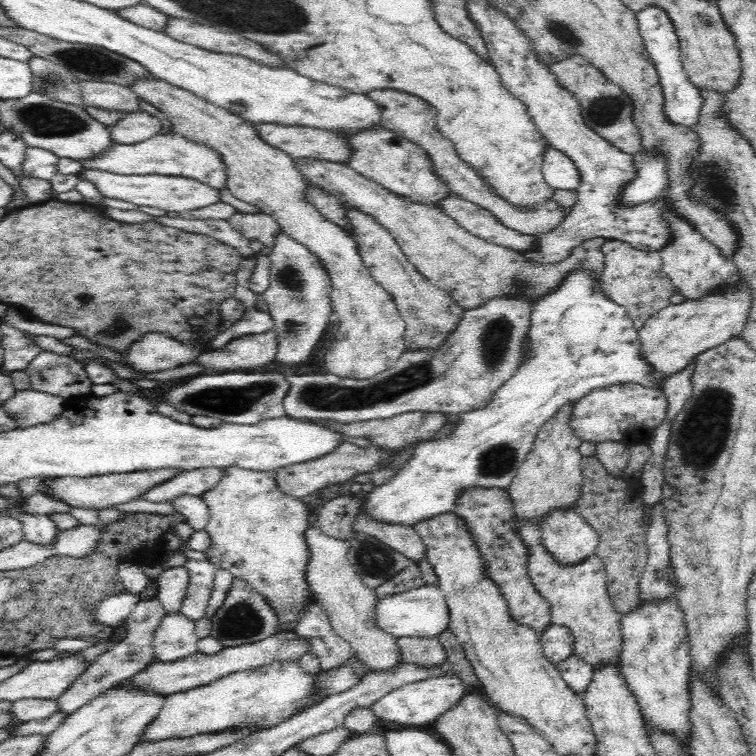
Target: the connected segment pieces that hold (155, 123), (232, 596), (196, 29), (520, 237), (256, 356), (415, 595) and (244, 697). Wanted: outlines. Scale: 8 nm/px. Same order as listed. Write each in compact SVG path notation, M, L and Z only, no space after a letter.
M146 111L130 112L111 126L110 136L116 144L136 144L156 136L161 122Z
M235 577L233 580L223 605L211 618L211 623L210 635L220 639L220 642L225 647L255 643L276 634L281 629L280 619L278 619L278 615L276 615L274 609L270 607L270 603L266 600L266 597L240 577Z
M169 17L163 30L174 40L224 54L240 55L272 67L284 67L281 57L264 45L244 38L238 33L196 23L184 18Z
M454 193L445 196L439 206L441 212L452 217L459 226L491 244L498 244L518 253L536 248L537 237L504 227L494 214Z
M273 330L260 334L245 334L228 342L220 350L208 349L196 356L196 364L212 372L256 368L272 362L278 354L278 339Z
M424 583L422 586L393 595L377 597L376 624L394 637L437 637L449 628L449 608L439 586Z
M272 662L266 666L232 672L210 684L166 698L166 703L152 724L148 724L139 744L171 739L188 739L208 732L228 730L270 730L326 699L316 697L319 673L306 674L297 662Z

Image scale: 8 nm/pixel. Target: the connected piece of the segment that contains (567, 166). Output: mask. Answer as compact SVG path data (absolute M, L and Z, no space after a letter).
M552 147L543 152L543 177L558 190L577 190L580 184L580 171L574 161Z

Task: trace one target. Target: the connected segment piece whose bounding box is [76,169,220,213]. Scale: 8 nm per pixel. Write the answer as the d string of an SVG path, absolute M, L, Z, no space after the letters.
M84 169L76 174L80 179L87 180L96 186L98 192L105 198L126 200L138 207L150 206L160 208L167 212L188 212L196 208L204 208L215 202L220 202L218 189L212 188L200 181L172 175L123 175L115 172L101 171L98 169Z

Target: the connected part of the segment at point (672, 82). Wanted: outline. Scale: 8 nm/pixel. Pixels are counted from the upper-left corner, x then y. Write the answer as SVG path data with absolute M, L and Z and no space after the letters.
M649 7L636 13L639 24L640 37L644 41L645 52L653 62L665 98L663 113L668 122L692 127L698 120L704 97L700 94L699 88L692 84L688 73L682 66L680 39L676 34L671 18L666 11L658 7Z

